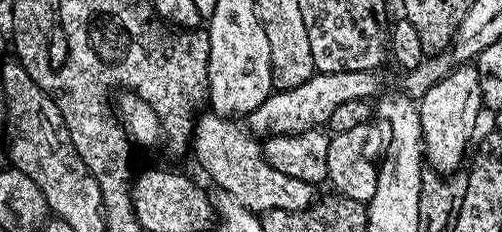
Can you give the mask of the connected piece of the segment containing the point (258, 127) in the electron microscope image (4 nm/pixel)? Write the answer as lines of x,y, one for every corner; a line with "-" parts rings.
379,70
317,72
301,86
272,91
269,98
245,118
245,126
256,138
303,133
307,129
324,127
342,103
351,102
354,98
368,100
378,97
385,84
381,73

